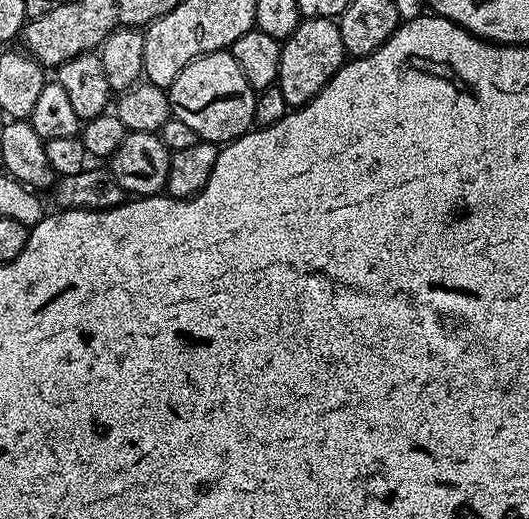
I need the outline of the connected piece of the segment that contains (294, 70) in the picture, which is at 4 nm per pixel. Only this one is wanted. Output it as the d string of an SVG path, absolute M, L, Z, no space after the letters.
M303 19L298 27L282 43L280 73L277 86L284 93L287 108L303 107L312 97L332 81L334 74L347 62L344 41L340 37L337 22L332 19Z

